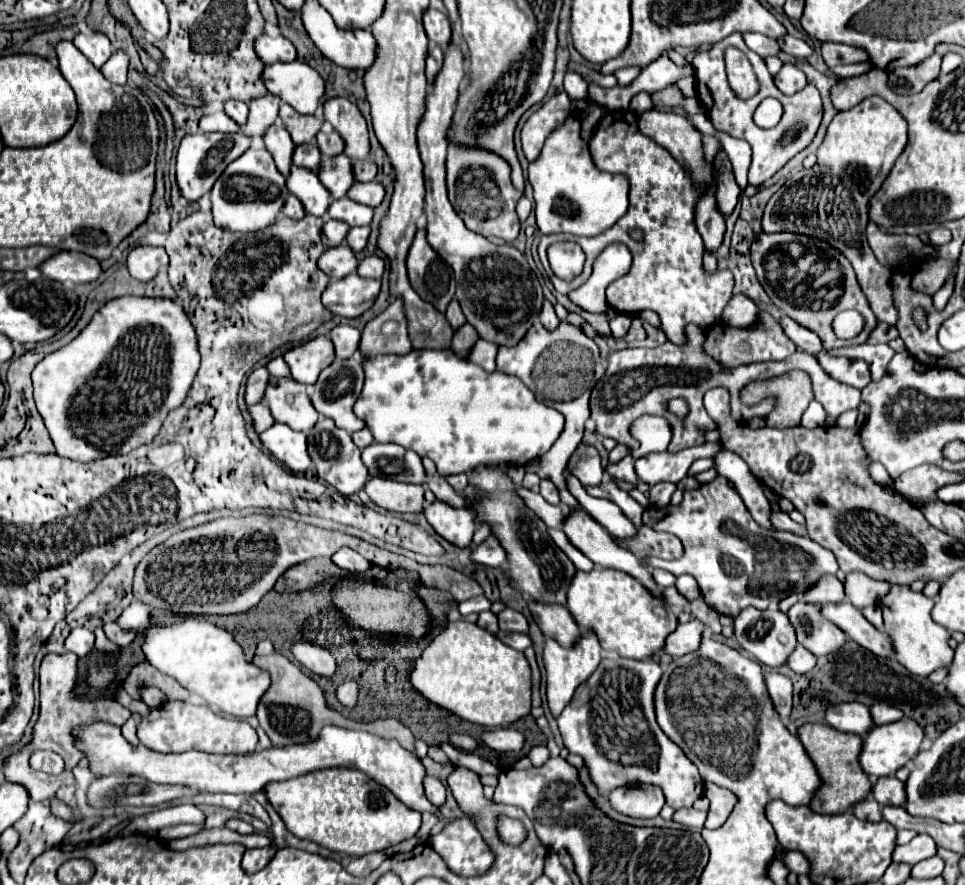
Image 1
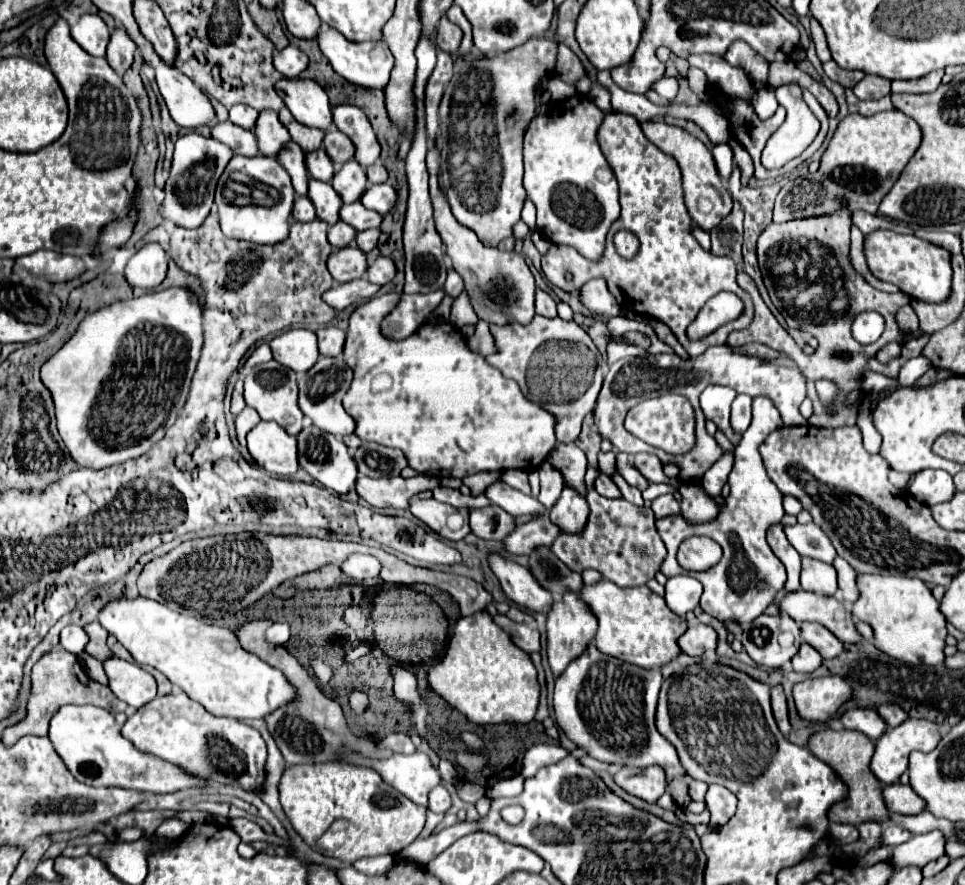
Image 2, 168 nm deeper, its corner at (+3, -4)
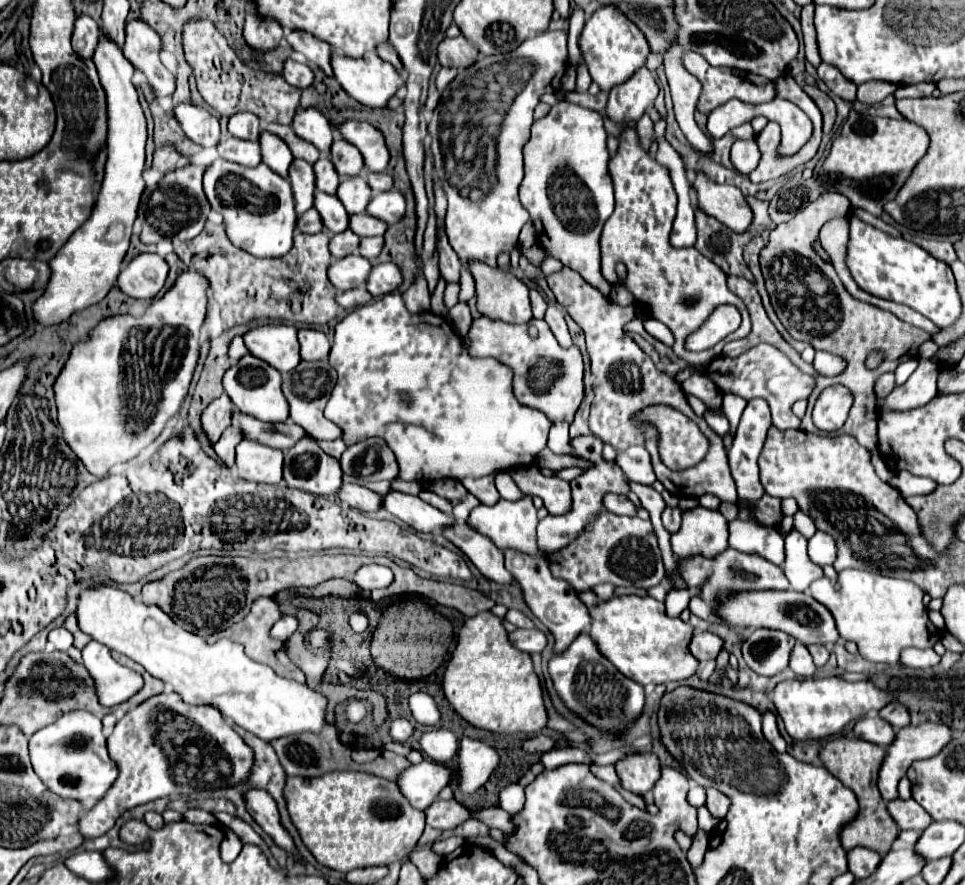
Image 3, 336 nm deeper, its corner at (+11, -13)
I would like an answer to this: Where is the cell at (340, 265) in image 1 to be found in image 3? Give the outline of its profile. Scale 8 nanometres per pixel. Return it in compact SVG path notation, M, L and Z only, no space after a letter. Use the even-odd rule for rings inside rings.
M346 256L340 260L334 260L328 268L328 280L336 290L350 290L366 284L366 278L370 274L370 262L362 256Z

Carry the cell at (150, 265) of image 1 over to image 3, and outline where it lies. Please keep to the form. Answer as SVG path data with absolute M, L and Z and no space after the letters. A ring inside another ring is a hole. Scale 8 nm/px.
M144 252L136 256L118 276L120 290L138 300L150 300L154 298L168 276L168 264L158 254Z

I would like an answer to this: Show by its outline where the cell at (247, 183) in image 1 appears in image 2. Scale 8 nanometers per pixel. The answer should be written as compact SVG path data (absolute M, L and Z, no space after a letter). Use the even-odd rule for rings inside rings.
M234 155L218 181L216 205L220 227L226 237L244 239L260 245L274 245L288 237L294 205L292 181L286 169L274 157Z

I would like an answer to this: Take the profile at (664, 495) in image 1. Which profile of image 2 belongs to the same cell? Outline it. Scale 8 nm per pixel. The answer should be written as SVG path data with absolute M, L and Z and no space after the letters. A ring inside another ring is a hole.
M662 495L652 501L652 511L656 517L672 517L680 513L680 503L674 499L674 495Z

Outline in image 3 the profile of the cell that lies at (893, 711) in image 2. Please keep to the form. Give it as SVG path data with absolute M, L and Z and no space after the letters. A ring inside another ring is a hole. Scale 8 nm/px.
M888 704L880 710L880 718L884 718L896 732L904 726L910 724L910 718L908 718L908 710L904 710L904 706L896 706L896 704Z

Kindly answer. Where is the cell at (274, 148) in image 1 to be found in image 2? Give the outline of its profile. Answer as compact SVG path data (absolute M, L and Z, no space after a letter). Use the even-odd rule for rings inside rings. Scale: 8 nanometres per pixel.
M290 141L278 155L278 161L284 165L284 169L290 173L292 177L292 185L294 191L298 195L306 195L308 193L308 167L304 165L304 157L306 153L300 149L300 145L296 145L294 141Z

